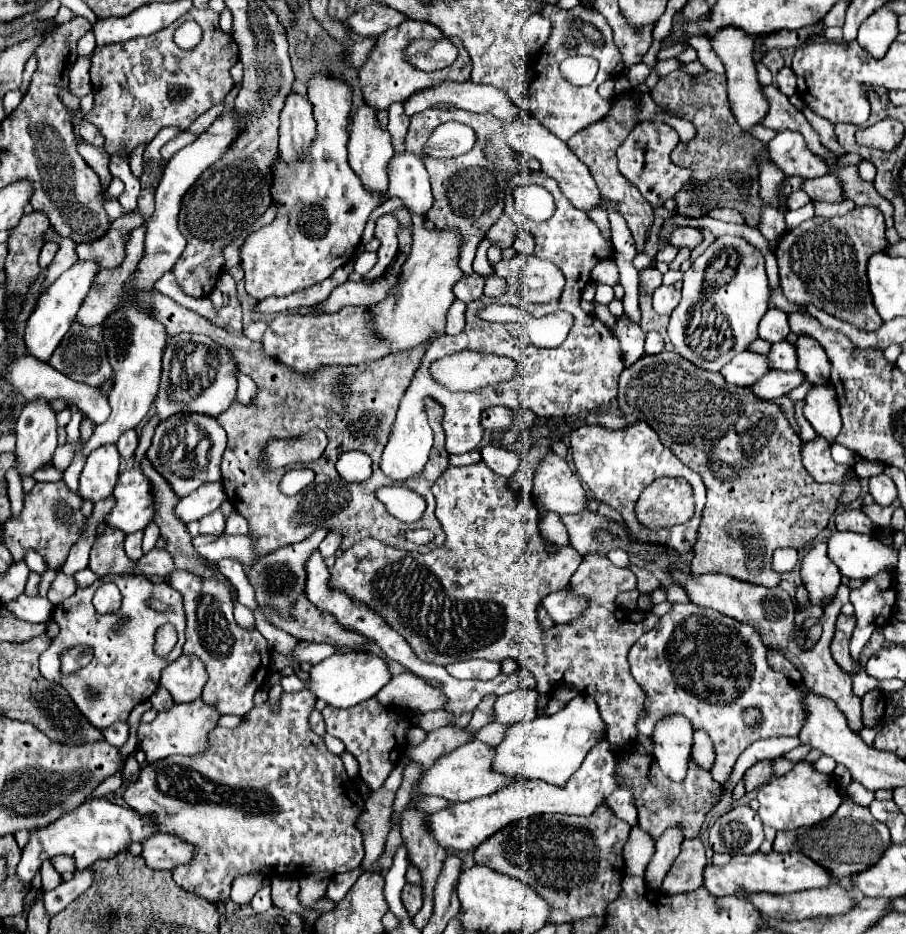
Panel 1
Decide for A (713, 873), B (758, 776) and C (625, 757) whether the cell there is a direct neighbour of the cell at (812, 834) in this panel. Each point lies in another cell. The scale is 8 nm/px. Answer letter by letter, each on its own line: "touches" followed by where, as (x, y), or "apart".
A: touches (809, 858)
B: apart
C: apart

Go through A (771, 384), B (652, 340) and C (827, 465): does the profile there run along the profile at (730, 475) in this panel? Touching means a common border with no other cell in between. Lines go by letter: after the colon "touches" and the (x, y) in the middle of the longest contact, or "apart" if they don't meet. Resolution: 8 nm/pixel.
A: touches (757, 397)
B: touches (654, 354)
C: touches (810, 474)

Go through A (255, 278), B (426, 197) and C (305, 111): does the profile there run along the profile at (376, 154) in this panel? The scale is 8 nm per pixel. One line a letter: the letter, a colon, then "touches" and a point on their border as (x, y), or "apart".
A: touches (355, 170)
B: touches (387, 173)
C: apart

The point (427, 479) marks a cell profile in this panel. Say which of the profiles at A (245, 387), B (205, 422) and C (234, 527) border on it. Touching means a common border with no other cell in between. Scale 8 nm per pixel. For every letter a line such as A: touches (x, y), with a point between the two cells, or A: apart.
A: touches (256, 389)
B: touches (225, 447)
C: touches (245, 520)

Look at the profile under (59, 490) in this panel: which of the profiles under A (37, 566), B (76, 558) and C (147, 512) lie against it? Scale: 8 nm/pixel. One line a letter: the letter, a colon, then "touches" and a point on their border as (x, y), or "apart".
A: touches (39, 554)
B: touches (74, 543)
C: apart

